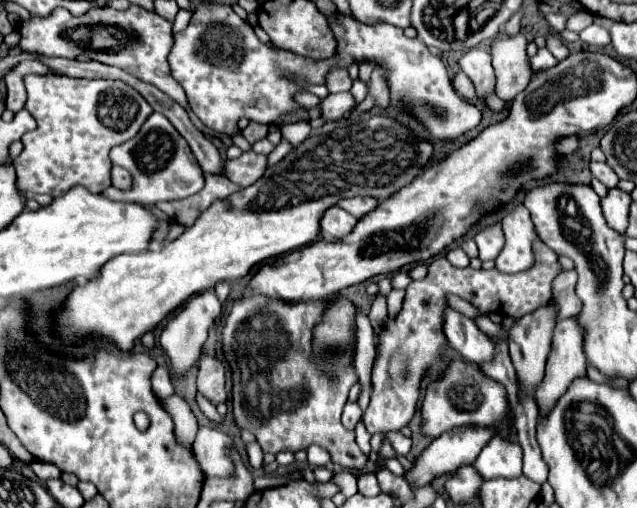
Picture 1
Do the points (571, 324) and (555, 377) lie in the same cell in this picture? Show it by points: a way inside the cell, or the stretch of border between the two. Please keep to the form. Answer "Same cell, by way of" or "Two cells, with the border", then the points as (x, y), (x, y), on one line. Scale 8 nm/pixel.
Same cell, by way of (567, 365)

